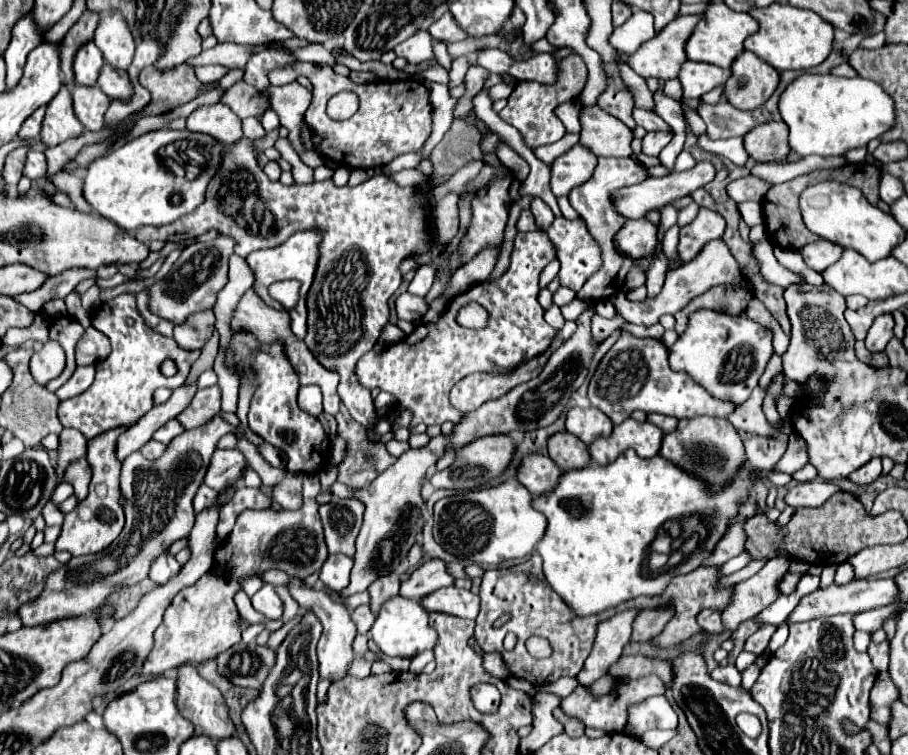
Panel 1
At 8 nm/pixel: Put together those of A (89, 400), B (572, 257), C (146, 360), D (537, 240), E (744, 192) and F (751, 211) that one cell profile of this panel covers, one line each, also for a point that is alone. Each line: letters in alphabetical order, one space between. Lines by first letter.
A C
B
D
E
F

